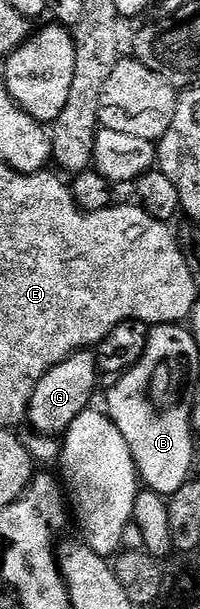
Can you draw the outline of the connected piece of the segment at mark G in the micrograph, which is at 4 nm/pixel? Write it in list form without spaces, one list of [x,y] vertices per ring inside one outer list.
[[[92,349],[78,350],[67,360],[55,364],[55,368],[51,368],[51,372],[47,372],[47,376],[35,384],[35,392],[29,401],[28,425],[33,425],[32,429],[38,434],[64,435],[71,424],[75,424],[77,417],[94,405],[93,393],[97,390],[97,378],[97,355]]]

